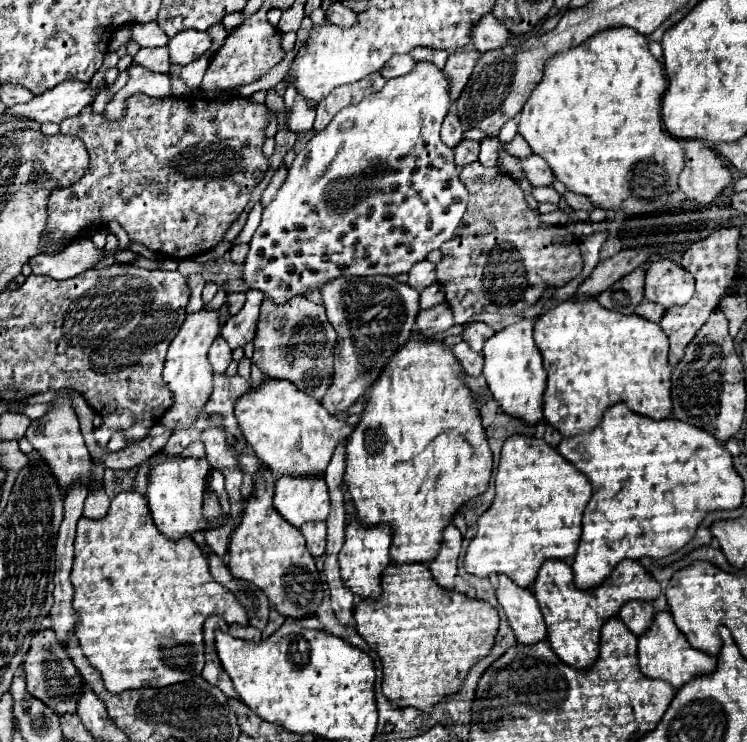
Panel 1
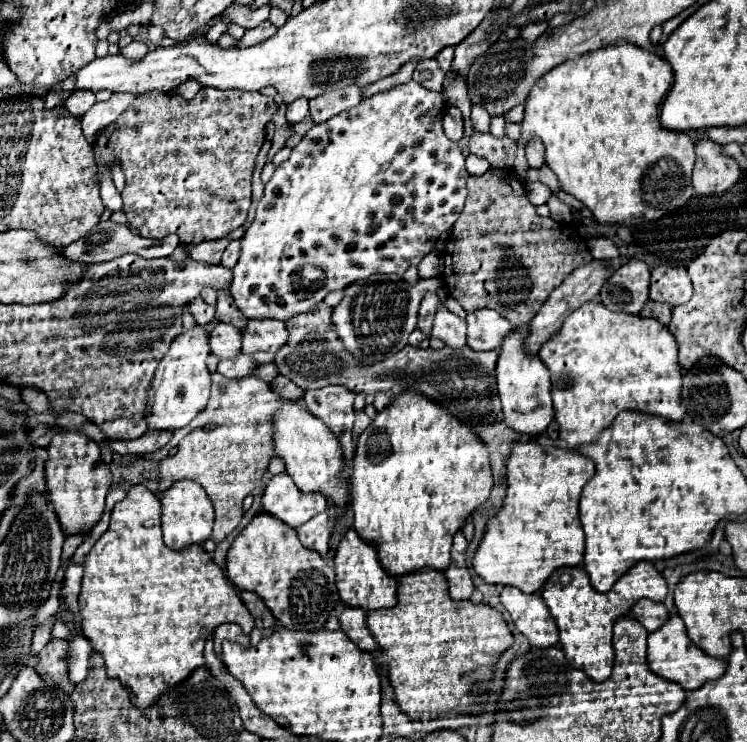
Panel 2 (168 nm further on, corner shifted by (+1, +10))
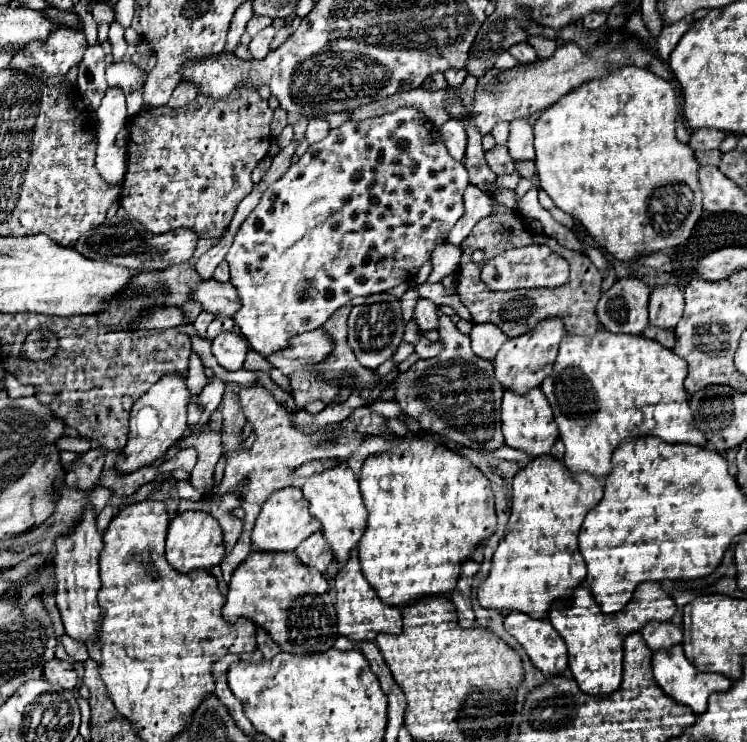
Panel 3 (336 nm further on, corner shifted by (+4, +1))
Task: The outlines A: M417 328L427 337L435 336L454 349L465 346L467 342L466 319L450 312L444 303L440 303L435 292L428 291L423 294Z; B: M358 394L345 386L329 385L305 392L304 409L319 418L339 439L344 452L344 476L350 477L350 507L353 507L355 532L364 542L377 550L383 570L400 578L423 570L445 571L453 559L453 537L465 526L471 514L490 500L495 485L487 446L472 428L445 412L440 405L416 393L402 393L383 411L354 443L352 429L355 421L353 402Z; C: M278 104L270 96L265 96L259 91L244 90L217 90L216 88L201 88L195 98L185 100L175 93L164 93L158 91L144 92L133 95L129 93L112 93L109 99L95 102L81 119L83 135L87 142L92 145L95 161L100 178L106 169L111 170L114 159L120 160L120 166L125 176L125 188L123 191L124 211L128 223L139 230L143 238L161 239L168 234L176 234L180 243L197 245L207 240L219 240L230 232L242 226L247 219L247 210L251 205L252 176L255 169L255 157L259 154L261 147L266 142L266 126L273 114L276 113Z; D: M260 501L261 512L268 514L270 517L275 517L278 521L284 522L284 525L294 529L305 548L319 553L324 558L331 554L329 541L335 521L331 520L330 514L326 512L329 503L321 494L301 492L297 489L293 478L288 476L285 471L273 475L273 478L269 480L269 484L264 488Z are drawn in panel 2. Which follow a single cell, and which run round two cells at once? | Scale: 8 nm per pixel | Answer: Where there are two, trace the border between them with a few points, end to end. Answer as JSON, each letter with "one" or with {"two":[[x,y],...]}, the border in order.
{"A":{"two":[[440,303],[435,308],[430,335]]},"B":{"two":[[356,443],[353,449],[349,476]]},"C":{"two":[[136,95],[118,118],[108,124],[95,137],[93,145]]},"D":{"two":[[325,511],[311,517],[296,531]]}}

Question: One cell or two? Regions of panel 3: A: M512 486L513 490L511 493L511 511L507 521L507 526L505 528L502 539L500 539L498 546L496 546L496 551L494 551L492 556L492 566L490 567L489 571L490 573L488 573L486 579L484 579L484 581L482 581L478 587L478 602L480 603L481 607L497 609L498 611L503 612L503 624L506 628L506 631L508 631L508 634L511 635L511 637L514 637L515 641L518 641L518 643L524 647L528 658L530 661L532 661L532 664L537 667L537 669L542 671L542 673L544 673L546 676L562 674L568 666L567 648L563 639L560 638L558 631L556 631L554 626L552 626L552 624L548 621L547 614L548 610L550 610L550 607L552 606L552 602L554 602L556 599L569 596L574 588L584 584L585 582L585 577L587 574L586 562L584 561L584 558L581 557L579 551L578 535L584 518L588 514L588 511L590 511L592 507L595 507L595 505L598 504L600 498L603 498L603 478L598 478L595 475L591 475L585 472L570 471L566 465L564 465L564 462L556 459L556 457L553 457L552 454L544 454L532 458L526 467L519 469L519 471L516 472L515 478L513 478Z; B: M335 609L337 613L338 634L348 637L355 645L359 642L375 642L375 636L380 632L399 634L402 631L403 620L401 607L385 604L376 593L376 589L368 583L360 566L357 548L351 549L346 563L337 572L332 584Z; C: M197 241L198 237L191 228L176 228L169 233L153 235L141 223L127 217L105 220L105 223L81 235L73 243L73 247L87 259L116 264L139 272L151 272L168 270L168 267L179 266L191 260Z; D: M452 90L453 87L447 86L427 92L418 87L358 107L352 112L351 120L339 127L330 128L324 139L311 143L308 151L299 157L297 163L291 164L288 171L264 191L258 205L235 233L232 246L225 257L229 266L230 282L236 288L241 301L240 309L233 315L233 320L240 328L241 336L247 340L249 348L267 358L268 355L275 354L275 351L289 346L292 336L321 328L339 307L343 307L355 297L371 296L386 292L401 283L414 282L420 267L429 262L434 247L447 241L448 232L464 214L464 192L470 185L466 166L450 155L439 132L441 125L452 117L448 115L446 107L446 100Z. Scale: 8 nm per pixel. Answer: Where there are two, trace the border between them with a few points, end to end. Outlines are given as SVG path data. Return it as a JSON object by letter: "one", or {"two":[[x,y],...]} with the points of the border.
{"A":{"two":[[504,615],[509,611],[519,610],[534,618],[546,618]]},"B":"one","C":"one","D":{"two":[[351,120],[360,120],[392,111],[398,107],[410,105],[420,110],[438,128]]}}

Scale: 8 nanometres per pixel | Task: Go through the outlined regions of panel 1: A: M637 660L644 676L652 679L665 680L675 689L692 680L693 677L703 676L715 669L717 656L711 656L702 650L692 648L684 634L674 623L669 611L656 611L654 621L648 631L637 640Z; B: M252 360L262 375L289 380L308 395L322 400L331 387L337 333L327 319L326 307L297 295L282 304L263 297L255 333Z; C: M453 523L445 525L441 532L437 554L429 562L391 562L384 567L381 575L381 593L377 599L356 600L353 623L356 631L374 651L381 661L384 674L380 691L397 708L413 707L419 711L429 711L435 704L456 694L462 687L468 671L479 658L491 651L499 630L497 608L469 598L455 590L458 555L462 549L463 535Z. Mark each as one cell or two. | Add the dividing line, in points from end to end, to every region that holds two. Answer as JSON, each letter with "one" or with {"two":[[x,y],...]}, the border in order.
{"A":"one","B":"one","C":{"two":[[427,563],[426,565],[432,578],[441,587],[453,589]]}}

